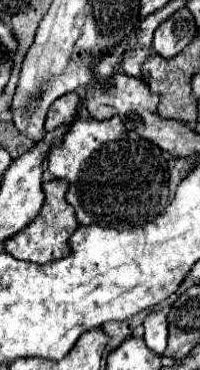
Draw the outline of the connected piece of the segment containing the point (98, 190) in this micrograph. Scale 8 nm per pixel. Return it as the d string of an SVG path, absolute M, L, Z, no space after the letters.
M83 116L75 120L69 132L65 134L63 144L59 148L53 148L53 152L49 152L47 164L49 172L55 178L65 178L69 182L67 202L75 208L77 220L83 226L97 224L103 228L127 230L149 224L169 206L169 172L163 152L155 144L143 140L141 136L129 134L117 116L103 122Z

